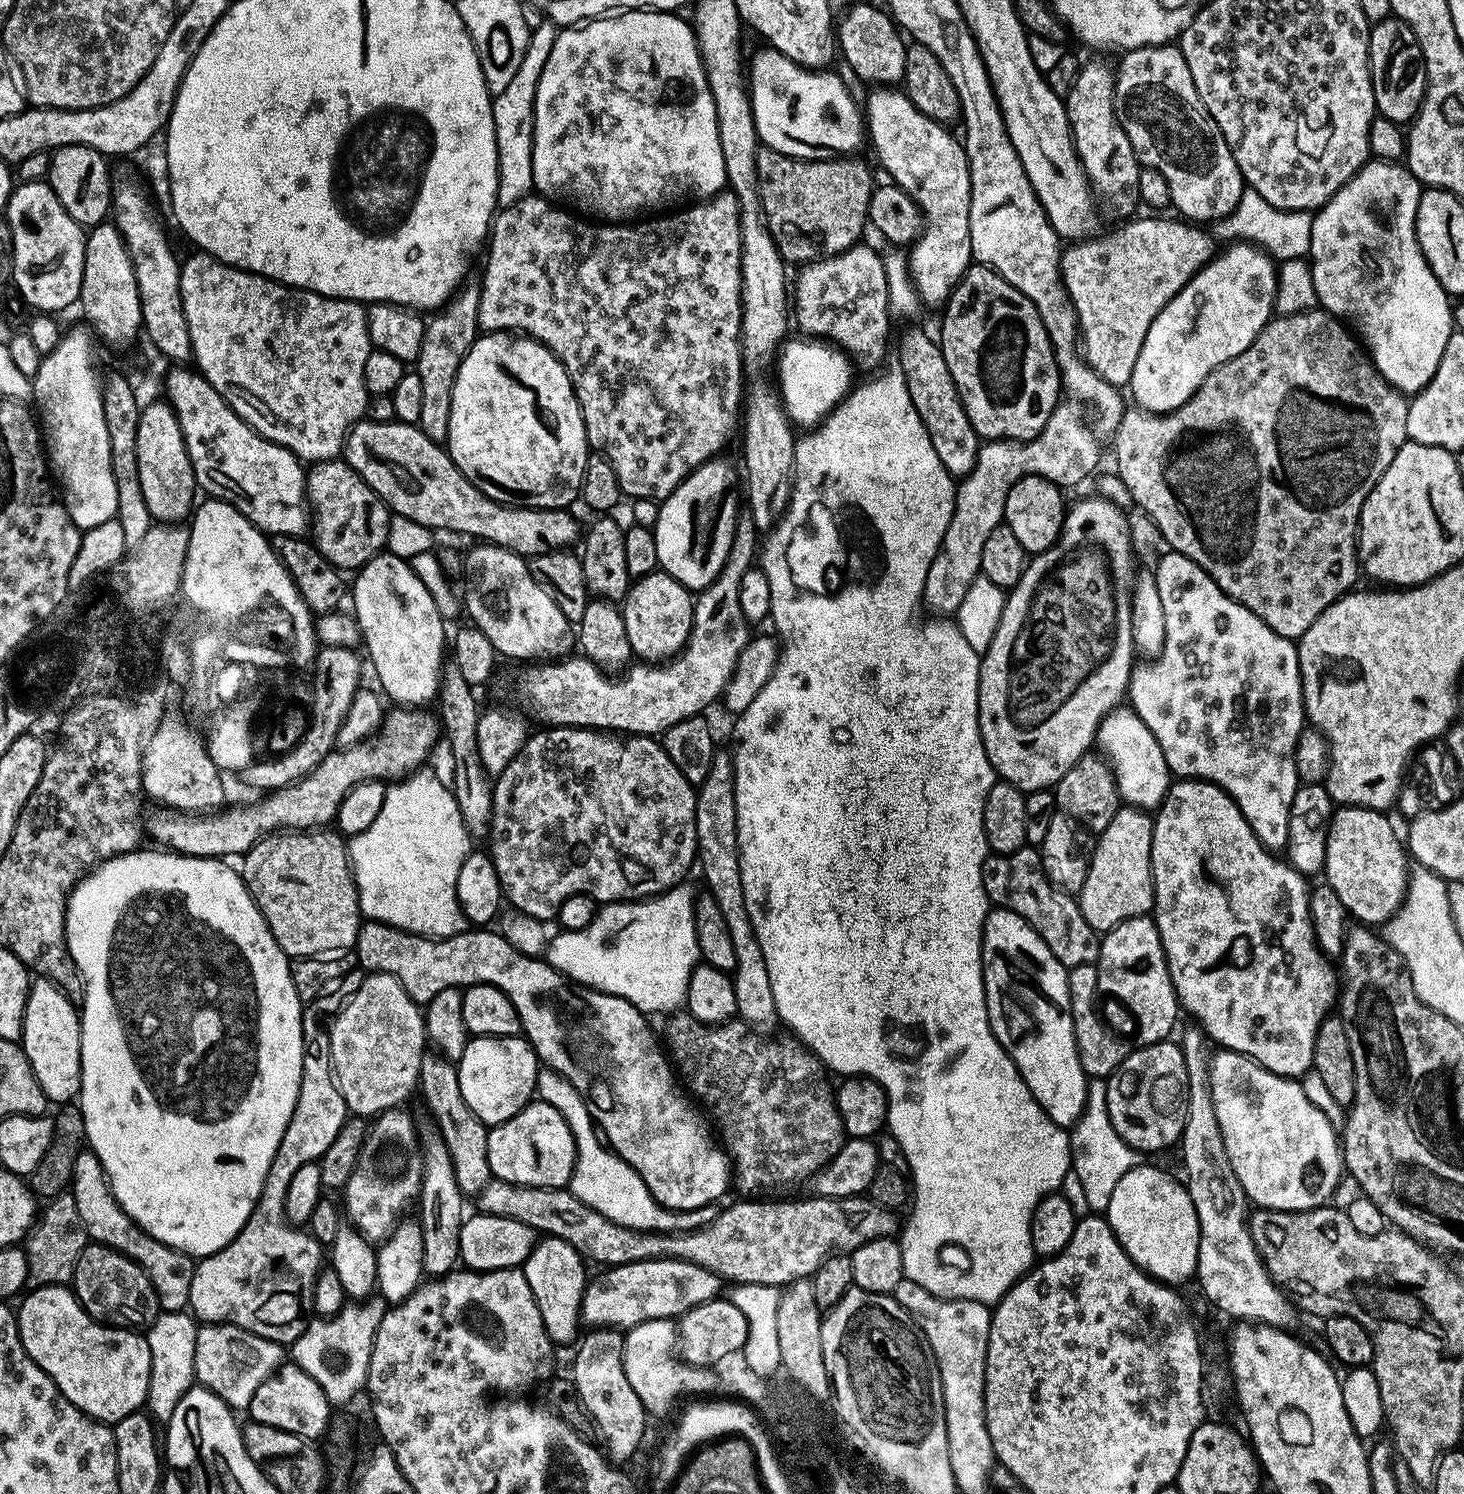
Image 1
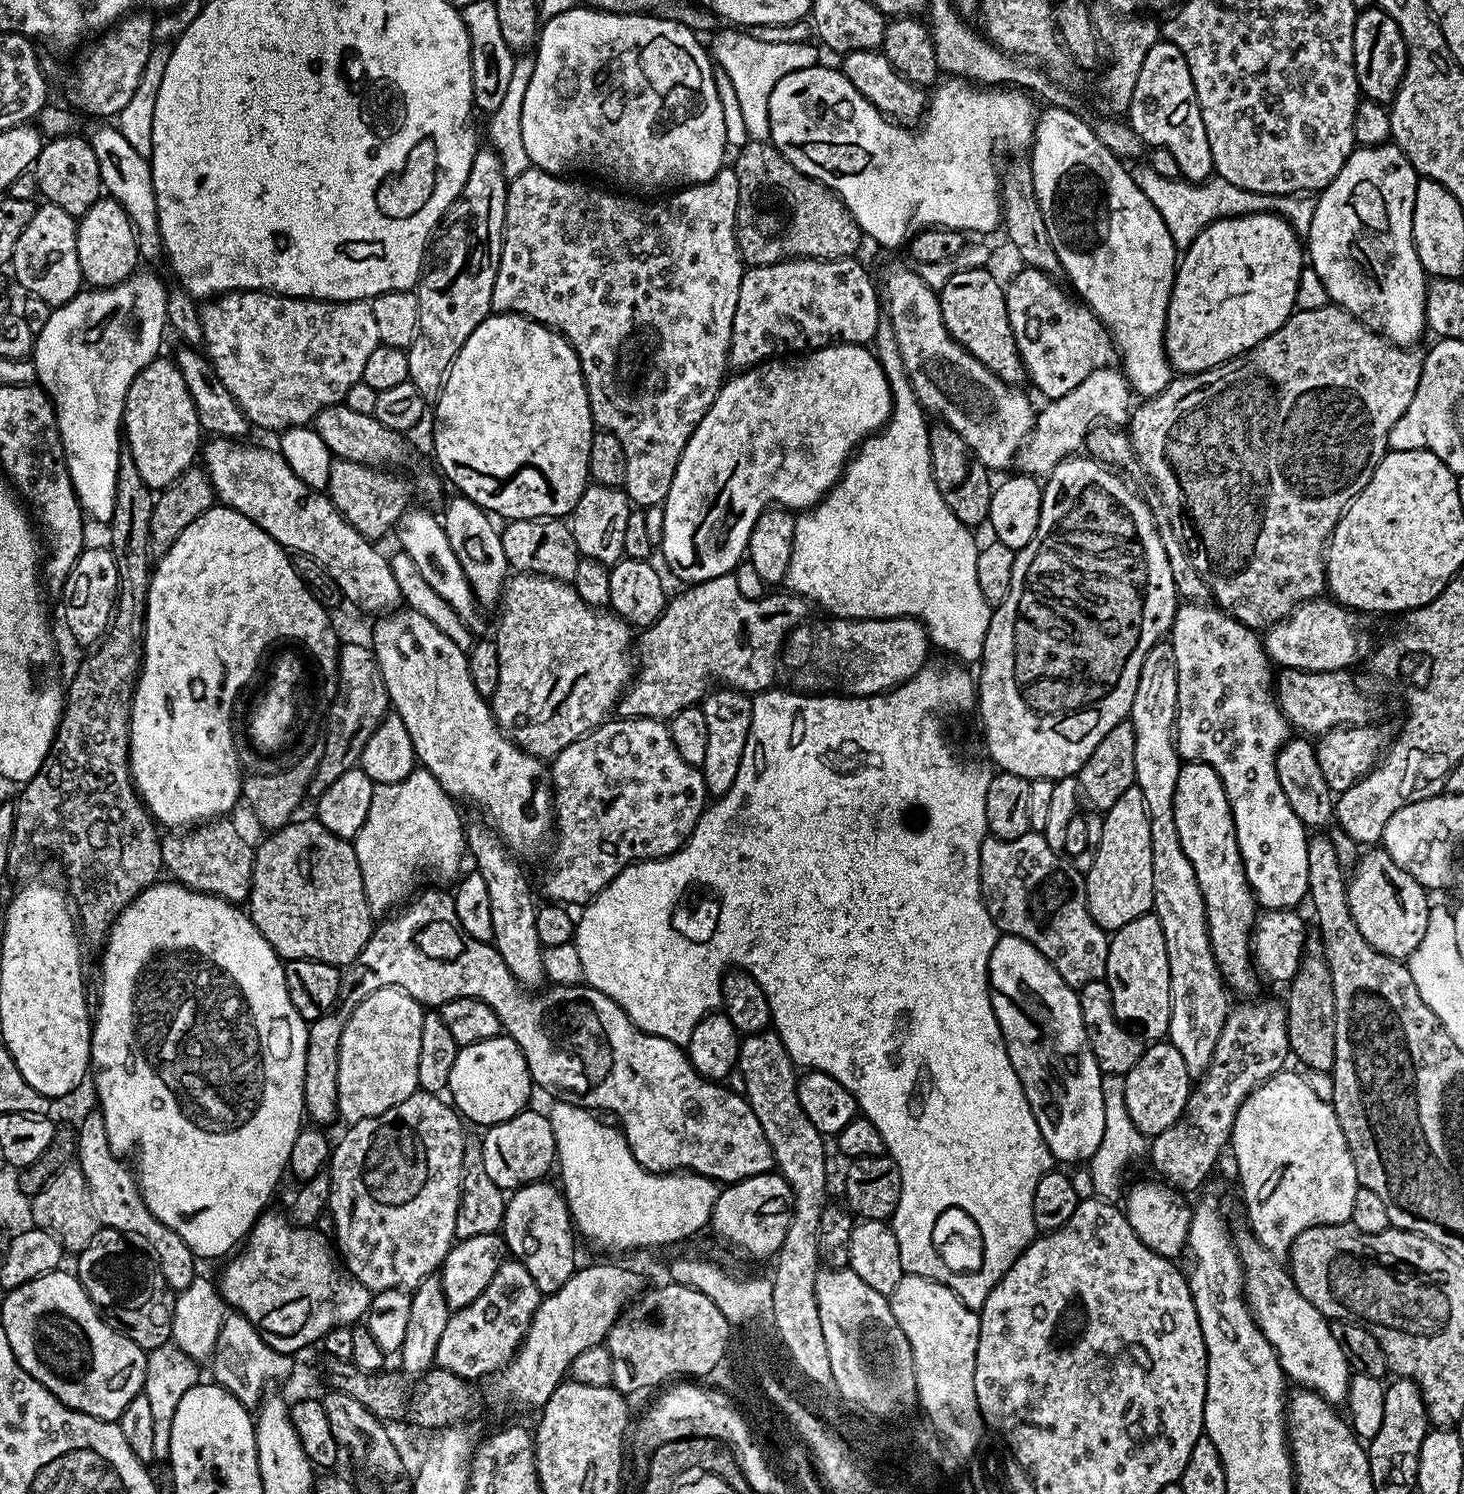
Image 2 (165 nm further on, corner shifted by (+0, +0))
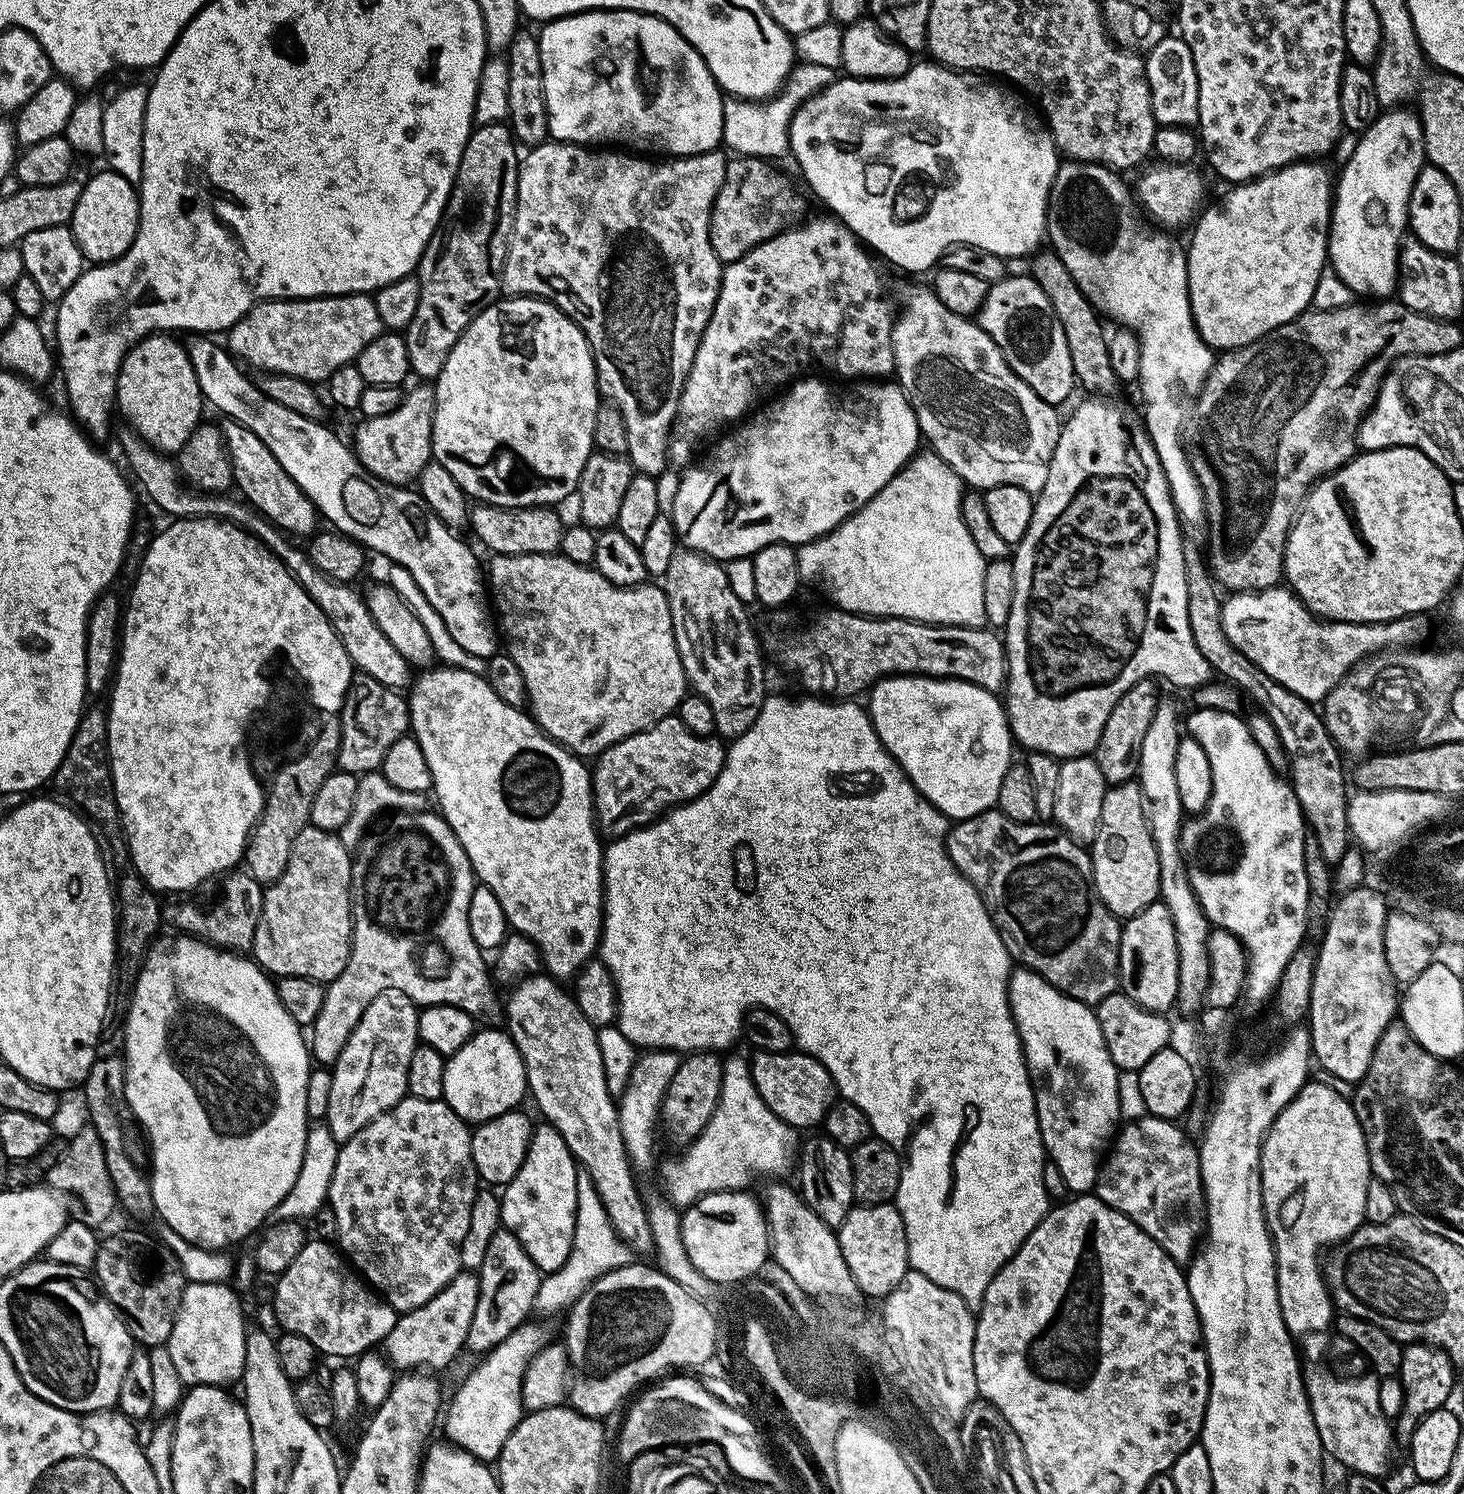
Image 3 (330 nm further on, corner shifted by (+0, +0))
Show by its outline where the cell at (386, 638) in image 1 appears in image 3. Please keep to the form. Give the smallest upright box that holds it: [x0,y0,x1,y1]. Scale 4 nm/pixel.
[407,666,604,982]

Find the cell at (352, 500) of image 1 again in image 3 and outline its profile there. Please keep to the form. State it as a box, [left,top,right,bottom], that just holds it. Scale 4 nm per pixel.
[355,383,436,486]

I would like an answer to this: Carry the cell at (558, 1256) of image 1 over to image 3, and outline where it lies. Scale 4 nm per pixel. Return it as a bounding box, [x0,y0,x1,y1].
[500,1122,578,1273]

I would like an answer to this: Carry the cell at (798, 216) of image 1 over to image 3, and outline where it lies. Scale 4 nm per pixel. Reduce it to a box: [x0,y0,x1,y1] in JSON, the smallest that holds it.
[710,156,805,265]

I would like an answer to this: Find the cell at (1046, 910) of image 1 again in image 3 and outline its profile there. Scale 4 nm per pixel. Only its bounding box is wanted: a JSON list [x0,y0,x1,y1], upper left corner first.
[946,810,1122,1006]

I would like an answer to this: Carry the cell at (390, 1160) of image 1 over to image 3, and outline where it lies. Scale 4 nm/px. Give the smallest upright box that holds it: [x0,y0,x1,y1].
[327,1095,478,1314]

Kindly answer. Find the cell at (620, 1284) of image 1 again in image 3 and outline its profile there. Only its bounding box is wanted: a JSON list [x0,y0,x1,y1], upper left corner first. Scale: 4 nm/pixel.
[442,1323,550,1462]

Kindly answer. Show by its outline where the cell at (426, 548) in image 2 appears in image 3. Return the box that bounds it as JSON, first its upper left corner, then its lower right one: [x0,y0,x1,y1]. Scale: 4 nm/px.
[187,336,498,661]

